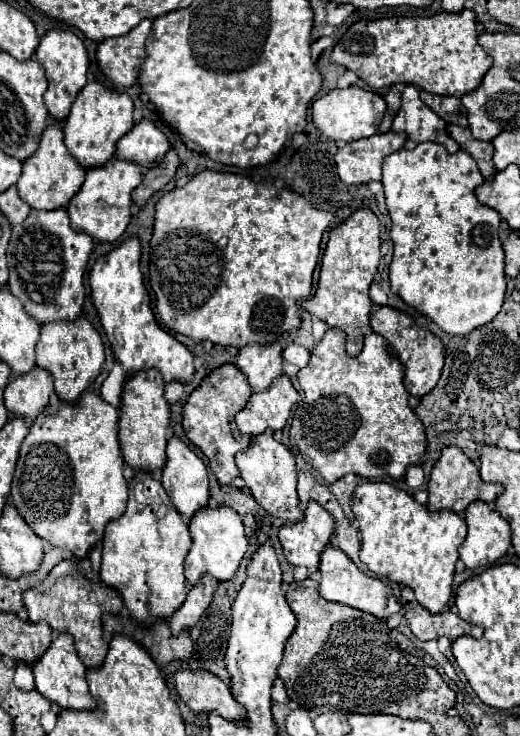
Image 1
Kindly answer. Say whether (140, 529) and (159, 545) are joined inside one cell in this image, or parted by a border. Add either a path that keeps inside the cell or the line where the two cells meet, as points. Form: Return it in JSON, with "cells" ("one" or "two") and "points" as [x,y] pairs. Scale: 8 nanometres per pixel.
{"cells":"one","points":[[149,538]]}

